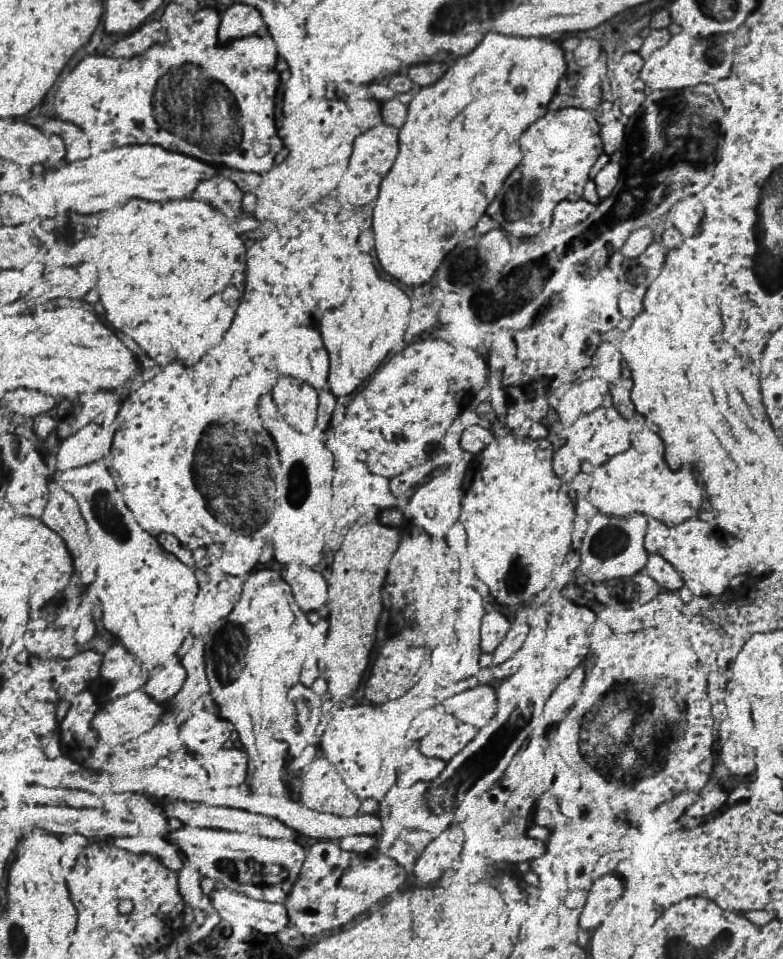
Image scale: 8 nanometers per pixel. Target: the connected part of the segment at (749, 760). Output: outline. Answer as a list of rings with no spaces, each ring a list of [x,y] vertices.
[[[733,736],[725,740],[719,758],[735,776],[747,776],[755,770],[755,750],[743,746]]]

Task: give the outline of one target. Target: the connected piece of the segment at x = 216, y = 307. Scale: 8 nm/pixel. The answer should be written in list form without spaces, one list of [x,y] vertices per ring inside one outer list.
[[[191,196],[191,198],[183,198],[183,200],[167,200],[167,202],[147,202],[147,200],[131,200],[127,202],[127,206],[123,208],[115,208],[115,210],[107,210],[99,214],[99,226],[97,226],[97,236],[103,244],[103,256],[99,262],[99,280],[95,290],[101,296],[101,304],[105,308],[105,318],[107,322],[119,330],[125,332],[127,336],[131,336],[149,358],[155,360],[155,364],[165,366],[169,362],[181,360],[183,364],[195,364],[209,348],[217,346],[225,332],[229,330],[229,324],[233,322],[235,316],[236,305],[230,304],[229,299],[231,296],[236,296],[241,299],[243,293],[237,288],[235,284],[244,283],[246,271],[246,252],[247,248],[245,242],[241,240],[241,236],[231,228],[229,220],[225,218],[225,214],[213,206],[209,206],[207,202]]]

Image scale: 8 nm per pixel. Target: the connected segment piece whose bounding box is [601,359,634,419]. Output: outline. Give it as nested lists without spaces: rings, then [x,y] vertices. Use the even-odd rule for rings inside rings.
[[[623,359],[621,365],[621,376],[615,380],[615,382],[603,380],[603,382],[607,384],[609,390],[607,390],[607,394],[605,394],[603,402],[601,402],[601,406],[603,406],[603,408],[611,408],[611,406],[615,406],[617,412],[619,412],[623,418],[626,417],[626,419],[628,419],[634,414],[634,404],[630,397],[630,389],[626,385],[626,377],[631,376],[631,372],[629,372],[629,368],[627,368]]]

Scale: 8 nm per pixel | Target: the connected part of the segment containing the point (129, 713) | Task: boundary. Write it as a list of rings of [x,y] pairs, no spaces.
[[[135,690],[113,700],[107,710],[97,712],[93,718],[93,728],[97,728],[103,744],[123,744],[151,730],[161,716],[163,706],[143,690]]]

